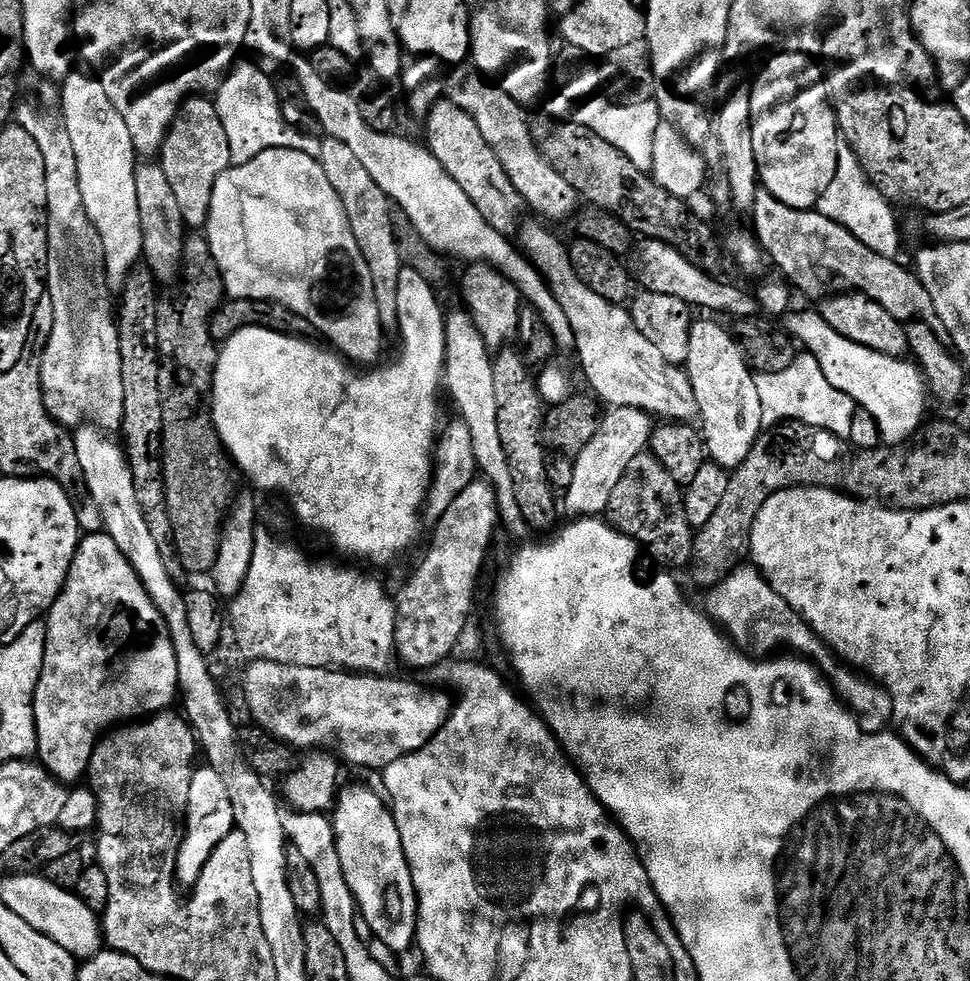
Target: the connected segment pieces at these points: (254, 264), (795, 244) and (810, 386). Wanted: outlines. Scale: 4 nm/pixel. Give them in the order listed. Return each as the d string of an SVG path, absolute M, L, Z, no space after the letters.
M270 149L258 154L253 161L245 165L227 168L214 184L214 194L210 200L210 214L206 225L206 239L214 254L214 262L218 262L218 270L222 270L225 293L231 299L269 300L282 306L290 306L294 314L302 314L306 322L316 327L317 333L329 340L327 343L345 360L356 366L372 366L377 363L380 351L384 348L386 333L378 314L378 298L374 298L374 278L370 278L370 266L366 266L366 258L362 258L362 250L358 246L358 238L354 238L354 230L350 230L350 222L346 218L346 210L334 194L334 186L330 186L330 178L326 178L326 170L322 170L319 159L294 149Z
M760 190L756 193L750 216L756 227L756 243L765 257L776 263L776 272L797 293L800 291L802 295L820 302L837 294L860 292L878 302L878 306L883 306L901 322L923 321L933 315L930 294L915 271L908 269L907 272L899 264L899 259L883 257L870 250L854 238L854 234L817 210L791 208L778 202L774 194Z
M812 357L804 359L804 374L790 374L778 370L762 370L755 375L762 407L763 429L770 429L779 424L802 421L804 425L814 426L835 434L840 439L850 436L851 419L856 413L857 404L848 394L837 390L827 381L818 360Z

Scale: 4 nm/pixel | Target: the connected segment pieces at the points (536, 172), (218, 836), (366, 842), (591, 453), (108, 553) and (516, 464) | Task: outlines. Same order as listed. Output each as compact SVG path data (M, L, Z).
M456 70L452 77L448 80L447 99L454 101L462 110L466 110L466 114L470 114L470 118L474 118L474 122L478 122L478 130L482 130L482 138L486 138L490 150L494 150L494 154L498 157L498 162L502 162L502 170L506 170L506 178L510 178L510 182L514 182L514 190L518 190L518 194L522 194L525 205L529 209L532 208L545 221L548 220L568 220L576 212L576 203L578 197L574 186L570 186L570 182L566 182L566 178L562 178L562 174L558 174L558 170L554 170L554 166L550 166L550 162L542 155L538 147L537 137L532 137L532 132L528 129L528 116L525 109L517 100L510 98L510 94L506 94L495 83L489 82L481 73L475 70L469 72L460 72L464 70Z
M200 766L192 773L188 809L182 814L182 839L176 853L176 878L181 885L194 886L210 862L210 854L236 828L234 806L230 806L230 793L222 782L222 777L213 768Z
M348 786L345 789L343 787L337 795L332 821L339 862L347 885L355 896L359 915L366 920L378 940L384 942L394 953L403 954L408 947L416 944L418 902L412 871L402 850L402 834L398 834L398 826L394 822L391 809L381 795L379 797L364 786Z
M612 408L600 420L598 433L589 445L574 458L574 479L563 495L562 506L574 518L594 518L603 515L620 478L634 458L643 453L651 443L655 431L653 417L637 408Z
M106 534L85 535L76 545L68 581L48 609L46 623L46 654L32 703L38 760L57 780L72 786L85 779L92 750L106 730L177 703L178 662L162 614Z
M501 351L493 363L495 393L498 400L499 437L502 438L502 447L509 460L514 493L522 510L522 516L529 529L537 528L538 531L547 533L556 520L558 496L552 491L550 482L546 482L546 462L548 461L544 442L546 405L540 396L540 389L533 373L532 376L528 373L530 368L523 355L519 351L508 351Z

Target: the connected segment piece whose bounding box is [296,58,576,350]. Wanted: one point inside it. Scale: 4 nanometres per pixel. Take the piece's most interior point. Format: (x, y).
(413, 180)

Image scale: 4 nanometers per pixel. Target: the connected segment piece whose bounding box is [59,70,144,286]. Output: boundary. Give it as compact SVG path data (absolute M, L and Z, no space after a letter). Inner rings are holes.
M74 70L64 78L59 111L74 146L78 182L82 186L82 202L92 225L102 238L108 283L123 286L139 265L136 263L141 263L144 254L136 185L138 153L130 138L130 130L126 130L122 114L114 110L114 102L110 102L102 82L95 75L84 72Z

